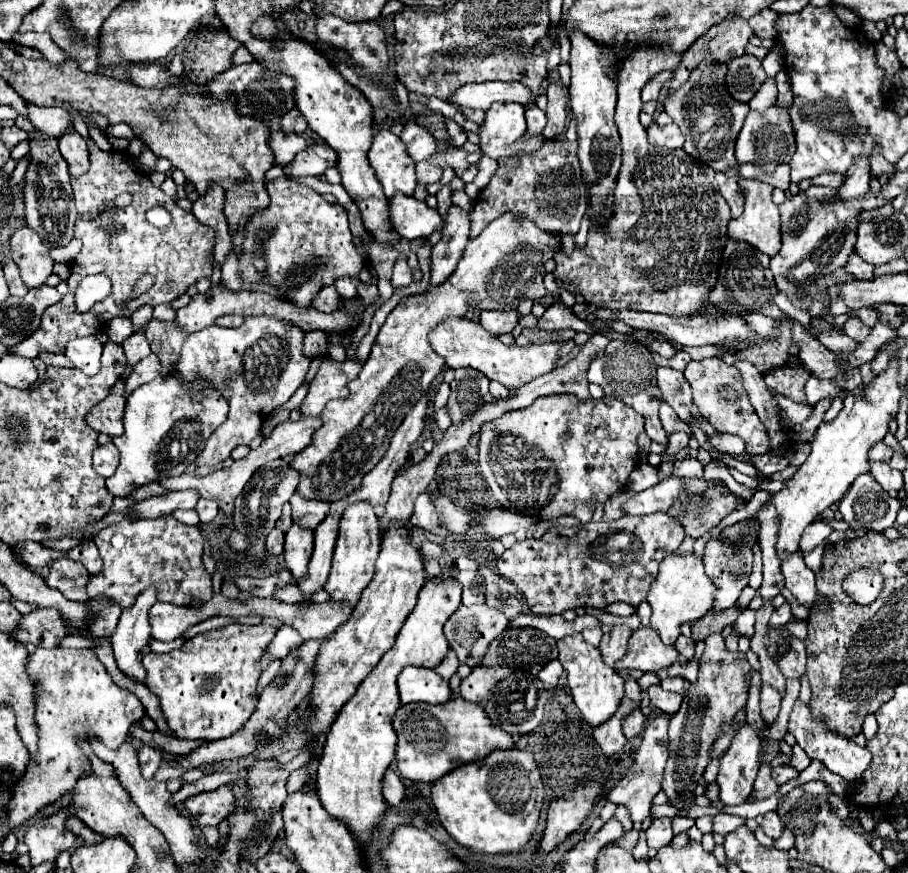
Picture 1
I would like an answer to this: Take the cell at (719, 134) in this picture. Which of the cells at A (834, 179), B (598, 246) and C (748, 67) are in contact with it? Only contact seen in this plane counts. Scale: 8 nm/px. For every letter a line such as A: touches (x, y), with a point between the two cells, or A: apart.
A: apart
B: touches (696, 158)
C: touches (728, 90)

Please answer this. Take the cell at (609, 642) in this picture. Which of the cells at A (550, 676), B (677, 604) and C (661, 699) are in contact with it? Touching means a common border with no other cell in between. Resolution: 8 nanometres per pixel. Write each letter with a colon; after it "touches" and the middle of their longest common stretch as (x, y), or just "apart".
A: apart
B: apart
C: apart

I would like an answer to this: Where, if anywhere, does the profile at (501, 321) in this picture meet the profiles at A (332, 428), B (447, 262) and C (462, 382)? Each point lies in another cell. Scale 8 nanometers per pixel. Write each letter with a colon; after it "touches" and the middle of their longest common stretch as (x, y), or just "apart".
A: touches (498, 310)
B: apart
C: apart

